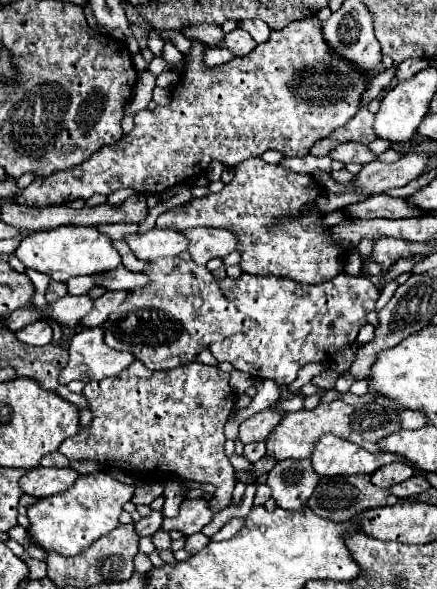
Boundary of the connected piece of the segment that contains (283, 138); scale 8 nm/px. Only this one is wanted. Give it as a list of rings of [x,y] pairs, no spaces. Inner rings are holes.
[[[317,16],[291,22],[287,28],[271,32],[269,40],[259,44],[251,54],[235,56],[223,66],[207,66],[205,44],[193,40],[191,44],[189,54],[185,54],[181,82],[175,86],[173,98],[167,106],[137,112],[135,128],[125,134],[119,144],[99,150],[75,168],[53,172],[47,178],[35,178],[25,190],[17,192],[17,202],[25,206],[65,204],[77,198],[87,200],[93,194],[109,196],[121,188],[133,188],[141,194],[161,194],[173,184],[189,182],[205,172],[211,160],[219,160],[225,166],[235,168],[237,162],[261,156],[267,150],[279,150],[287,158],[305,156],[317,140],[327,138],[335,128],[347,124],[355,116],[361,108],[361,94],[365,94],[371,82],[369,74],[359,72],[353,64],[337,58],[337,54],[325,46]]]

